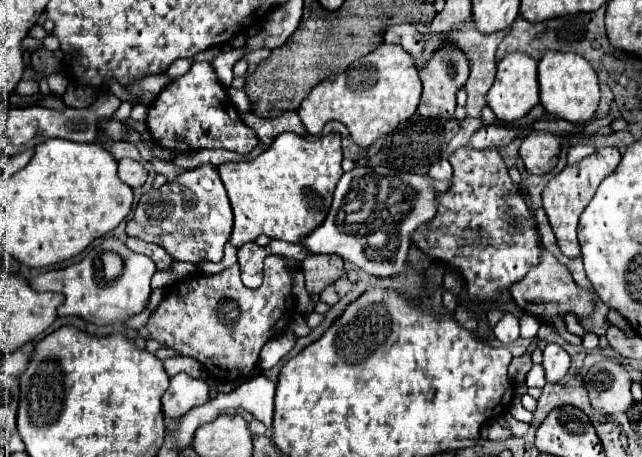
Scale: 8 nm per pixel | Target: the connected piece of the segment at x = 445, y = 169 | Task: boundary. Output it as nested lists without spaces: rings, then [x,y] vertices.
[[[443,158],[437,164],[433,164],[431,170],[429,170],[429,176],[433,176],[435,180],[449,180],[453,176],[453,168],[451,168],[449,160]]]

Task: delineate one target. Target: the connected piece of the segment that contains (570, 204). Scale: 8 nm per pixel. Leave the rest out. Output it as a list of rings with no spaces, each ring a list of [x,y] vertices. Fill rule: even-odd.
[[[599,148],[595,150],[591,156],[583,158],[581,162],[573,164],[573,166],[565,166],[557,176],[553,176],[549,180],[549,184],[545,186],[541,198],[543,198],[543,208],[545,208],[545,214],[551,222],[551,228],[557,236],[557,244],[561,248],[561,252],[569,258],[575,258],[579,256],[579,242],[577,242],[577,222],[579,222],[579,216],[581,212],[585,210],[585,206],[591,202],[597,186],[601,184],[603,178],[607,178],[619,164],[619,158],[621,158],[621,152],[617,148]]]

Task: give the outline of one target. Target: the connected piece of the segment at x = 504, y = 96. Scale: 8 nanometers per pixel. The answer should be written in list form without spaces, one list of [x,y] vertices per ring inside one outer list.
[[[511,52],[497,64],[497,76],[487,92],[487,104],[499,120],[513,122],[523,118],[539,102],[539,82],[537,82],[537,62],[525,52]]]

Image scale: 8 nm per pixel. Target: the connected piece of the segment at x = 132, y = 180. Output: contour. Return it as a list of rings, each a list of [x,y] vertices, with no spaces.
[[[123,158],[119,162],[119,178],[125,184],[129,184],[131,188],[139,188],[147,180],[147,170],[145,170],[145,166],[141,162],[131,160],[131,158]]]

